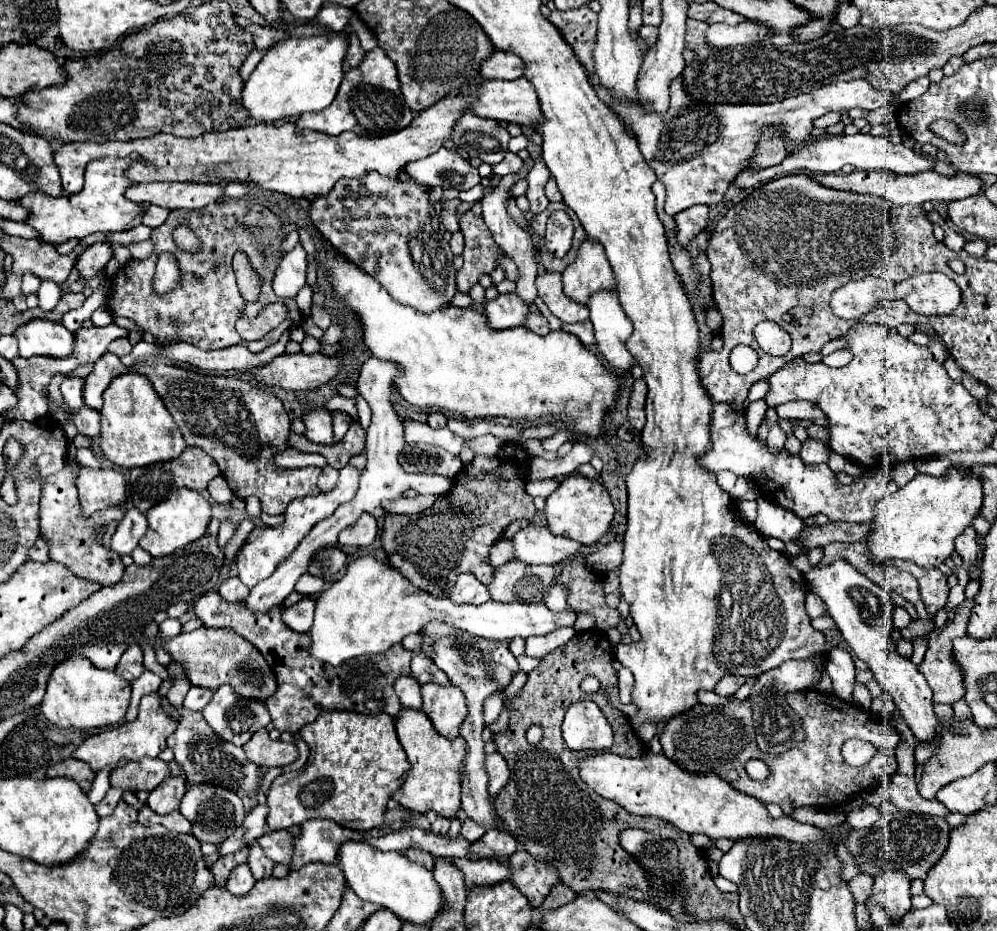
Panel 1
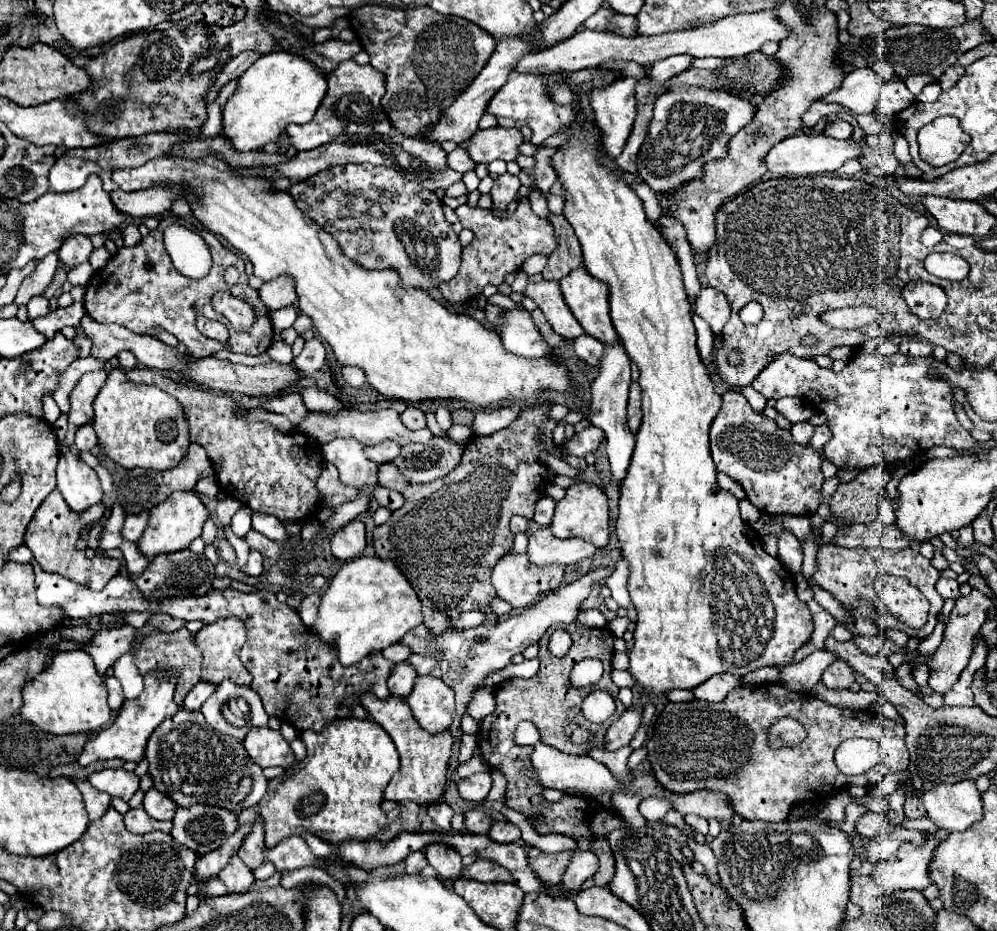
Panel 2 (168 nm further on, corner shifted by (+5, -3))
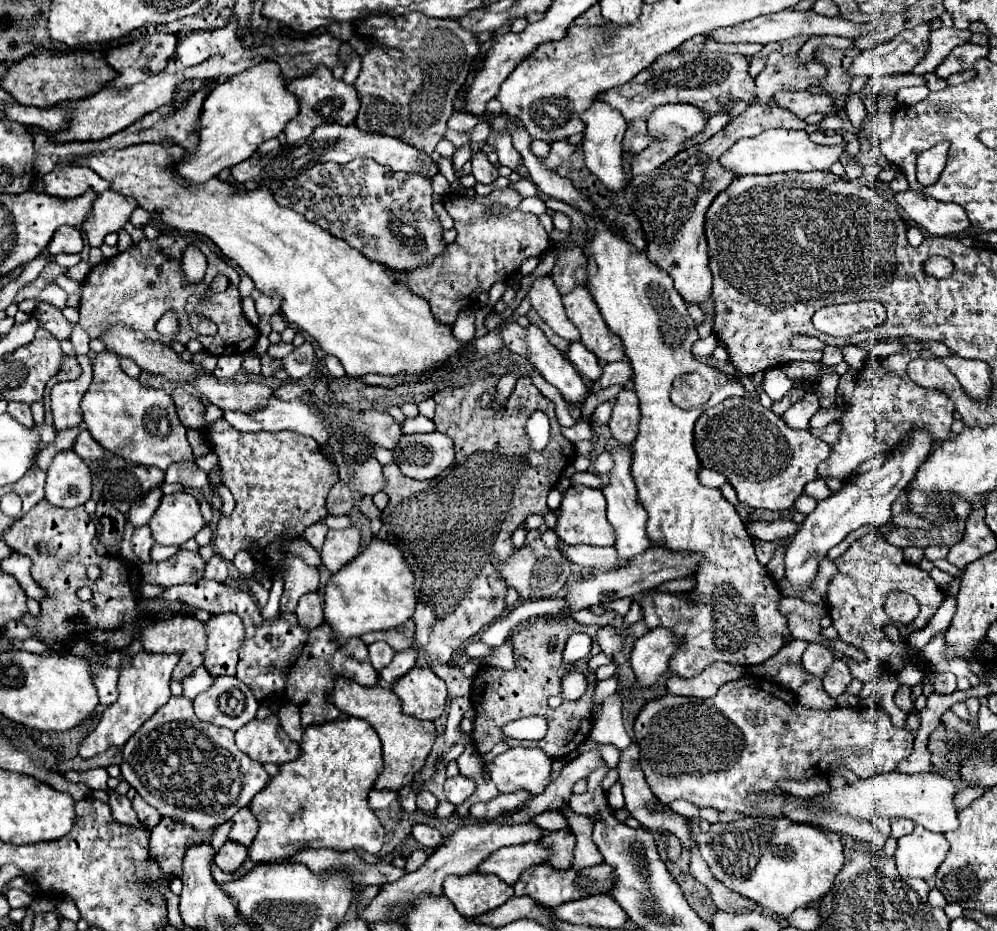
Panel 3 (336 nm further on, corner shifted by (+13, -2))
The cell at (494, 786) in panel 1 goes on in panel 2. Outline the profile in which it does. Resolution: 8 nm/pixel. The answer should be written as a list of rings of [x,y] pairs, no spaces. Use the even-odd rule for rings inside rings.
[[[488,771],[470,775],[470,777],[458,781],[460,797],[466,801],[474,801],[474,803],[482,803],[486,799],[490,787],[492,787],[492,775]]]

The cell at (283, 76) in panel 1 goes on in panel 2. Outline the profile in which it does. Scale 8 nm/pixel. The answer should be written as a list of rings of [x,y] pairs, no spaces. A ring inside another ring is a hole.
[[[272,51],[262,55],[244,75],[238,79],[234,95],[224,107],[224,135],[238,151],[262,149],[266,143],[280,141],[280,133],[288,123],[312,121],[318,105],[326,95],[328,83],[310,61],[288,51]]]

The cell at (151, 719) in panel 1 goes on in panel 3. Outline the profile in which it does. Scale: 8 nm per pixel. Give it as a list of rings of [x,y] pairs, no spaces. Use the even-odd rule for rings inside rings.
[[[138,652],[132,658],[132,664],[128,668],[120,670],[120,680],[118,680],[118,700],[110,704],[98,726],[82,740],[80,744],[80,756],[82,758],[92,758],[110,746],[122,748],[128,738],[158,710],[162,708],[168,698],[170,698],[170,674],[176,668],[180,660],[180,654],[148,654],[148,652]]]

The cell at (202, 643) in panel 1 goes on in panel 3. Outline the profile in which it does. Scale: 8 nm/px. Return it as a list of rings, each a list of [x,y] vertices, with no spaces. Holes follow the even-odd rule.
[[[214,614],[206,622],[208,650],[204,666],[212,676],[234,676],[236,656],[244,640],[244,624],[236,614]]]

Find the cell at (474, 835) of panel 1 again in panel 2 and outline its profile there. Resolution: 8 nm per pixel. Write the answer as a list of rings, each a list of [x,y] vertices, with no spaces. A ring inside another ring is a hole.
[[[466,811],[464,813],[464,827],[468,833],[476,833],[476,835],[488,835],[490,829],[490,819],[484,811]]]

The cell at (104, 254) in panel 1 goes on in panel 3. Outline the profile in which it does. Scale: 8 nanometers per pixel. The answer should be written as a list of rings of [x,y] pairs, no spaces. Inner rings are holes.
[[[60,226],[60,228],[54,232],[54,236],[52,236],[50,244],[48,244],[48,252],[50,252],[52,256],[56,256],[56,254],[60,254],[60,252],[80,254],[80,252],[82,252],[82,246],[84,246],[84,242],[82,242],[82,234],[80,234],[78,228]]]

